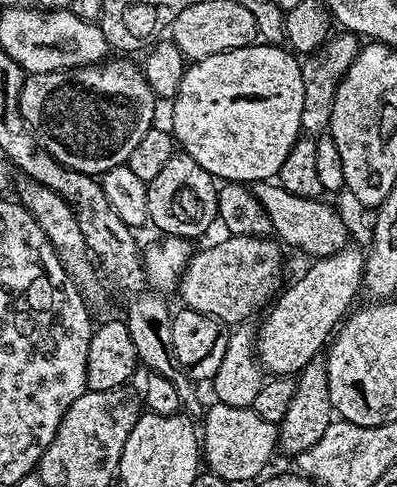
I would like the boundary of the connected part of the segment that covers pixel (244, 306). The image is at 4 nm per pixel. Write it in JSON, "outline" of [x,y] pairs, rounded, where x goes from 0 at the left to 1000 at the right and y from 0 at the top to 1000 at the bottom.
{"outline":[[[574,483],[567,493],[567,499],[544,499],[486,522],[463,567],[453,571],[448,608],[471,637],[519,643],[559,657],[567,667],[615,667],[665,620],[673,624],[688,612],[705,554],[715,548],[718,517],[685,487],[652,491]]]}

